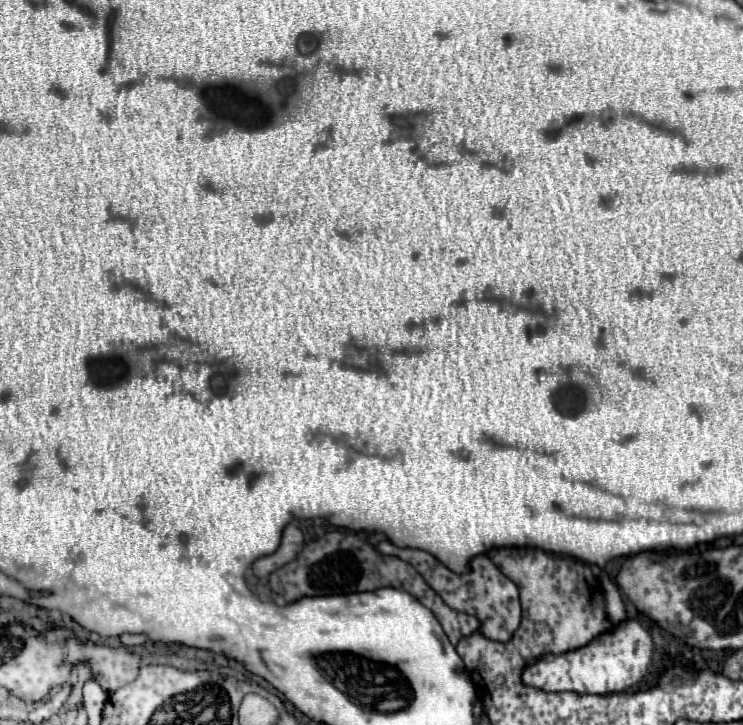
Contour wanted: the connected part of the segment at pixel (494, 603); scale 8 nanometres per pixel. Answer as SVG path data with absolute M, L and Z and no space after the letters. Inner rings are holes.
M382 541L378 545L378 551L384 555L400 557L402 561L412 563L412 567L424 577L424 581L444 599L444 603L456 611L464 611L470 615L476 615L482 621L480 633L494 641L508 641L512 633L520 625L520 599L518 599L518 587L500 573L500 569L486 557L476 555L470 561L470 571L466 573L454 573L448 567L444 567L436 557L432 557L426 551L418 549L400 549L390 541ZM478 593L478 599L476 599Z

